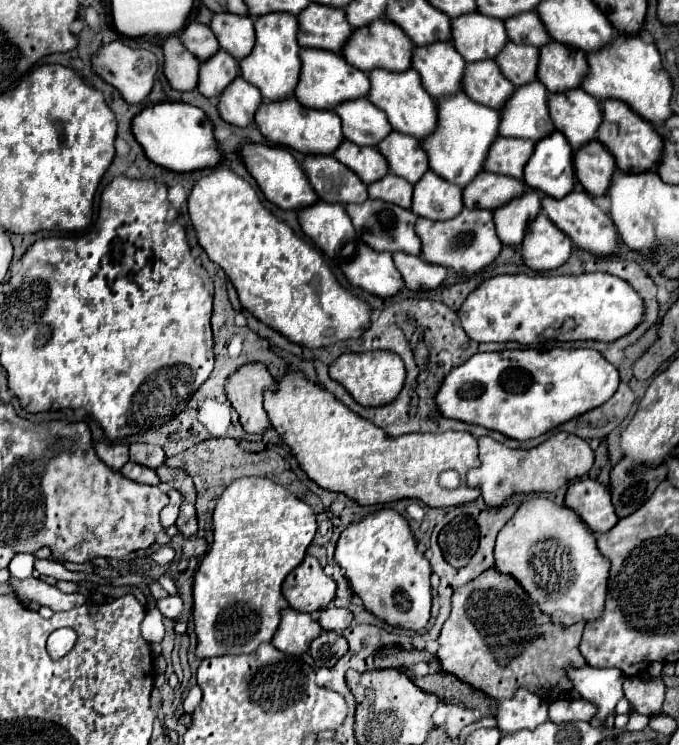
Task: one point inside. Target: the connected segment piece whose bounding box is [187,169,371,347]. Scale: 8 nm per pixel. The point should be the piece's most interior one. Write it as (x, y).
(281, 279)

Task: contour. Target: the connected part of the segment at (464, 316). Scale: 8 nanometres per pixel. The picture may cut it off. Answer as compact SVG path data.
M585 273L579 277L571 275L495 275L485 279L477 289L469 293L469 297L463 301L463 305L457 311L459 321L463 325L463 331L477 343L505 343L505 341L517 341L523 345L531 345L539 339L539 335L547 329L559 329L567 319L575 321L573 331L559 335L561 341L615 341L629 331L637 327L637 323L643 319L643 301L637 291L633 291L623 279L611 277L609 273Z

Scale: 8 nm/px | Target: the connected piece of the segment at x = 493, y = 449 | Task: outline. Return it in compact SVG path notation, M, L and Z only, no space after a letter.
M571 433L551 435L545 443L533 449L509 449L491 437L481 437L479 461L481 465L469 471L467 483L481 489L489 507L499 507L515 493L553 493L561 485L583 477L593 467L593 451L585 439Z

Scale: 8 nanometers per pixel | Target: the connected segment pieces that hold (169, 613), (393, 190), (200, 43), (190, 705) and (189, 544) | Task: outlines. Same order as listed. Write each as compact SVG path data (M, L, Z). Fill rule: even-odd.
M178 594L176 595L167 595L165 599L159 599L157 601L157 607L161 609L161 613L165 615L165 617L169 617L169 619L179 619L179 615L181 615L181 609L183 609L183 601L181 601L181 597Z
M387 173L387 177L383 177L381 181L369 185L369 199L383 199L403 209L411 209L411 195L413 195L413 185L393 173Z
M191 21L183 29L179 39L183 41L183 45L189 53L199 57L199 61L207 61L211 55L215 55L219 51L219 43L217 43L213 31L207 25L197 23L197 21Z
M193 685L193 687L189 689L189 693L187 693L187 697L185 697L183 711L185 711L185 713L191 713L191 711L199 705L199 701L201 701L201 689L199 689L197 685Z
M191 537L191 539L187 539L185 545L183 545L183 555L185 555L187 559L191 559L191 557L201 557L205 551L207 551L207 541L205 541L205 539L199 539L199 537Z

